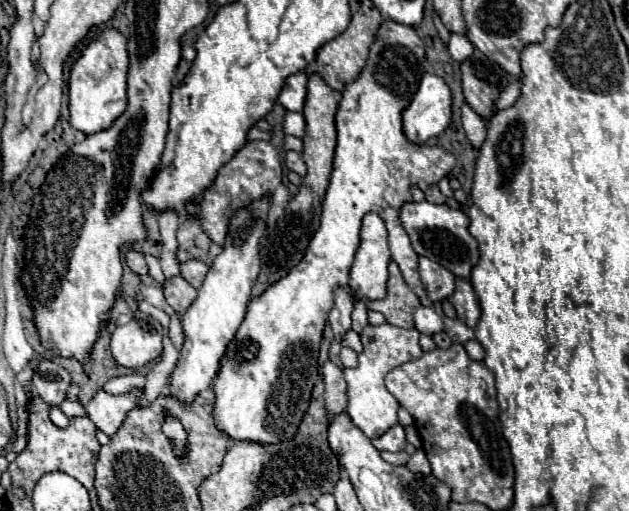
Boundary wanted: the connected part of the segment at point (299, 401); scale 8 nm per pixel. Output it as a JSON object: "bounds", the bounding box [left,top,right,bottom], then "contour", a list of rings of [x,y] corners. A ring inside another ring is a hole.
{"bounds":[214,21,456,443],"contour":[[[384,21],[378,31],[378,43],[370,49],[366,67],[360,77],[342,91],[336,113],[338,145],[334,171],[322,203],[320,227],[304,259],[290,269],[284,279],[250,301],[246,317],[234,341],[228,345],[220,373],[214,379],[214,419],[232,441],[280,443],[294,437],[308,409],[312,387],[320,379],[316,361],[328,313],[330,307],[334,307],[334,287],[346,287],[350,297],[356,299],[348,287],[348,275],[360,245],[360,225],[366,213],[382,213],[380,217],[386,221],[392,259],[396,263],[390,267],[388,297],[382,301],[366,301],[366,307],[380,311],[392,325],[412,329],[412,315],[420,307],[420,301],[426,307],[432,305],[420,285],[418,253],[412,249],[410,237],[404,235],[406,231],[402,231],[402,223],[398,223],[396,215],[402,203],[414,201],[410,185],[426,191],[456,165],[454,155],[444,147],[410,143],[402,131],[402,111],[418,91],[418,71],[424,71],[424,65],[426,49],[416,31],[396,21]],[[390,201],[400,201],[400,205],[390,205]],[[406,283],[416,291],[420,301]]]}

